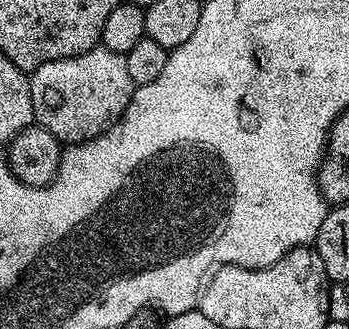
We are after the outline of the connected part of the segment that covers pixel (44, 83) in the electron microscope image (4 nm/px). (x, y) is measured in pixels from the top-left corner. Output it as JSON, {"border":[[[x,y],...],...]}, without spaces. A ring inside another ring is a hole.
{"border":[[[97,47],[77,57],[42,63],[42,67],[33,69],[30,73],[30,95],[34,107],[35,124],[50,131],[50,135],[54,135],[65,146],[89,141],[104,132],[105,129],[109,129],[120,118],[122,111],[126,111],[132,98],[133,88],[130,70],[126,67],[124,54],[118,51]]]}

